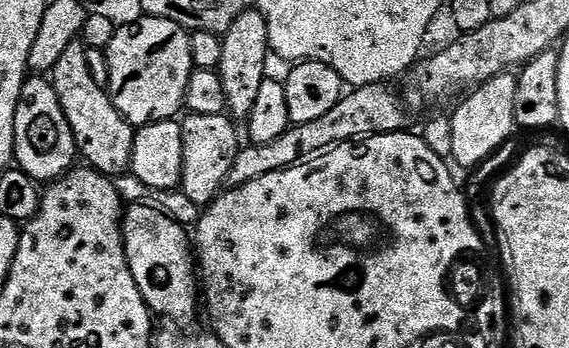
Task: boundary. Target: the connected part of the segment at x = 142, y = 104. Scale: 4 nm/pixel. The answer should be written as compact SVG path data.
M137 16L133 25L121 24L117 28L114 39L110 39L110 47L106 51L108 57L108 81L106 88L114 107L134 127L149 125L155 121L171 121L177 116L179 109L185 108L186 87L190 83L193 71L192 56L190 55L190 33L178 23L170 19Z

